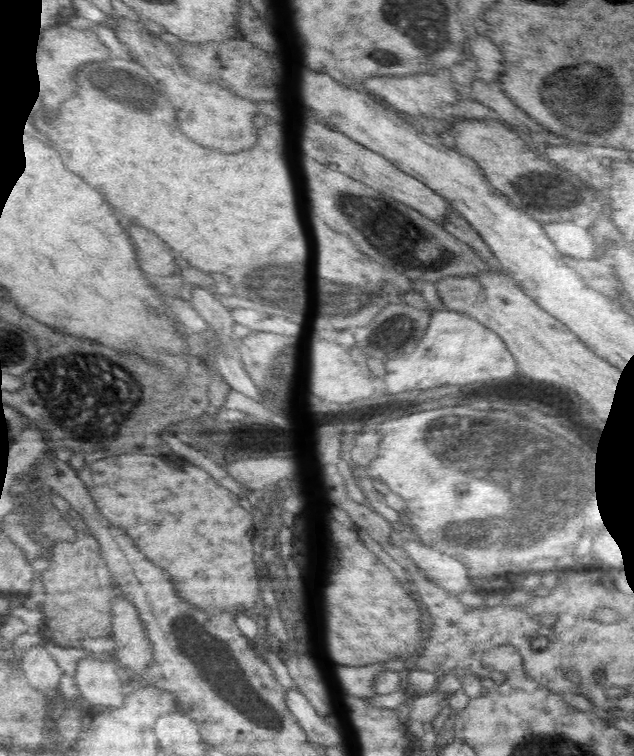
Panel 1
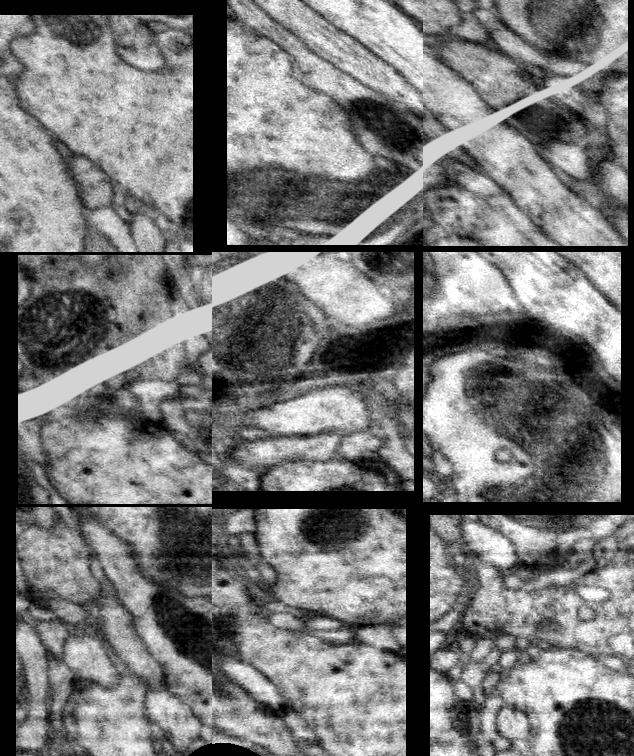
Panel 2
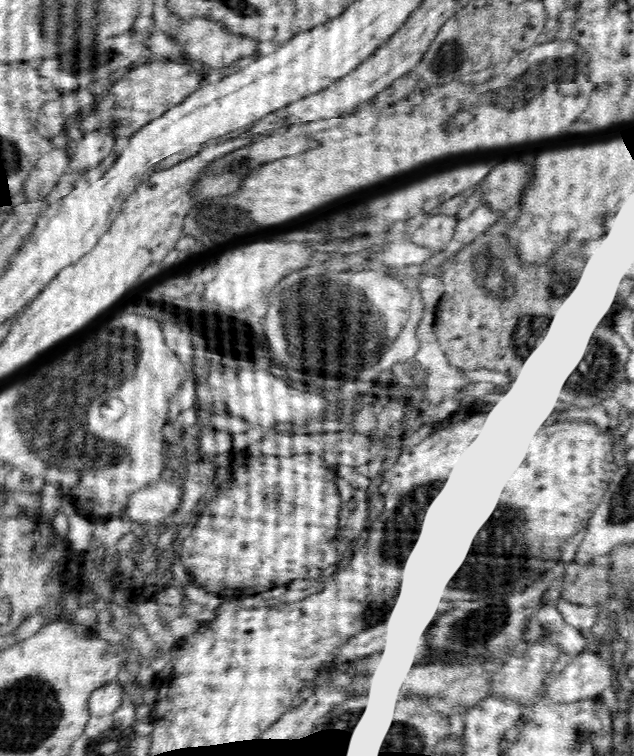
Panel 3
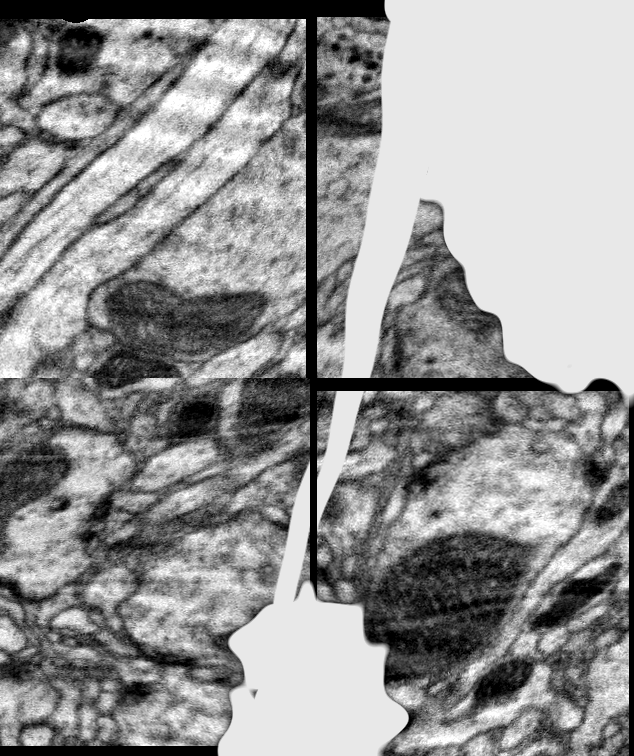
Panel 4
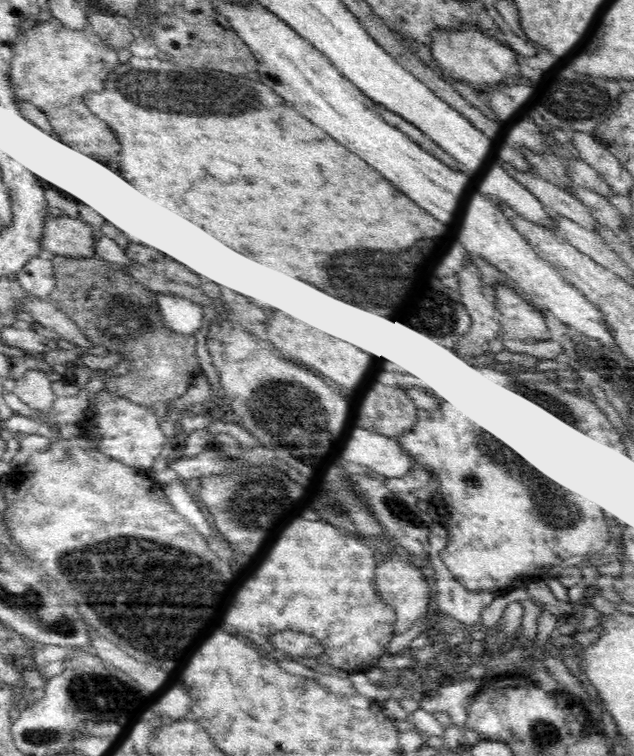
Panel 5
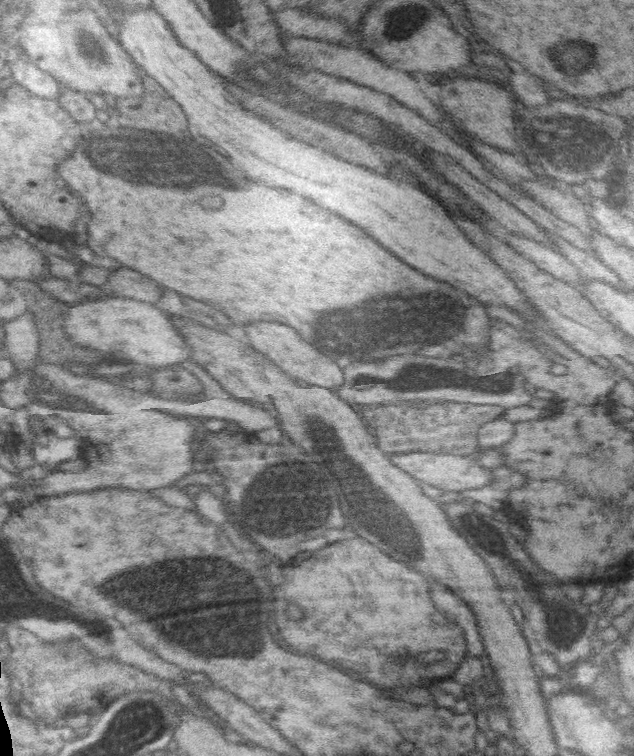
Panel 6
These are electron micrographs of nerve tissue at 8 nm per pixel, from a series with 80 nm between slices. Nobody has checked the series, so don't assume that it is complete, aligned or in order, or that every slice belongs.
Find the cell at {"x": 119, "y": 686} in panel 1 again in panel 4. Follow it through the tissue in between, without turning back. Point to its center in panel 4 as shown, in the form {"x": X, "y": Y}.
{"x": 528, "y": 723}

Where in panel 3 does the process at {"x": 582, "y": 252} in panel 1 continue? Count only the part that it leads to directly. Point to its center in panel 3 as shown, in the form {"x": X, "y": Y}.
{"x": 98, "y": 144}

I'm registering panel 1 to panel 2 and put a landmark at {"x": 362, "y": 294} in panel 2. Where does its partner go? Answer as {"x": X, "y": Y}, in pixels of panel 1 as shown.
{"x": 347, "y": 373}

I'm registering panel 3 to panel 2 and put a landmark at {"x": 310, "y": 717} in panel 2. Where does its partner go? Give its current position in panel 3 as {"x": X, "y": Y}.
{"x": 292, "y": 680}

